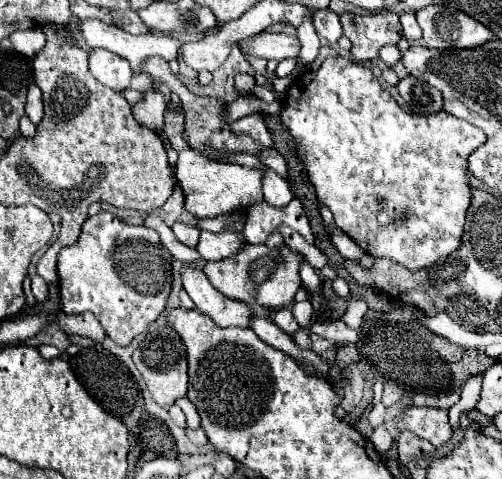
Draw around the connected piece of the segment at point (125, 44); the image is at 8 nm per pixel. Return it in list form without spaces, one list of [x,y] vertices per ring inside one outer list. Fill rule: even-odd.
[[[84,20],[80,24],[80,30],[84,32],[88,46],[106,48],[126,58],[134,72],[140,72],[140,66],[148,56],[162,56],[164,60],[172,62],[178,58],[178,50],[182,48],[180,38],[172,34],[146,32],[140,36],[132,36],[100,20]]]

